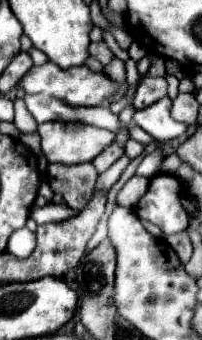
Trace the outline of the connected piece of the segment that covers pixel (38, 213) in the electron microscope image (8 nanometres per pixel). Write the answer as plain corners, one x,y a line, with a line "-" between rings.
48,203
46,207
34,207
34,209
32,209
32,219
34,219
38,225
44,225
44,223
62,223
62,221
68,221
68,219
76,217
78,213
80,213
80,211
70,209
68,205

